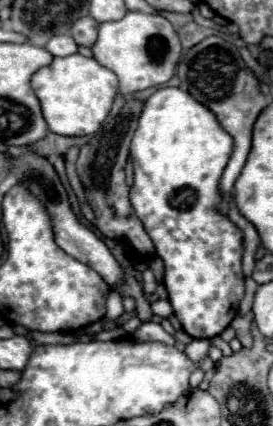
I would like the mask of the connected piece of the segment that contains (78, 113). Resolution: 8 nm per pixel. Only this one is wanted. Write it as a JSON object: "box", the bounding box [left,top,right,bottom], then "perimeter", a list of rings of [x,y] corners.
{"box":[32,53,118,137],"perimeter":[[[74,53],[68,57],[56,57],[52,65],[38,69],[32,75],[32,87],[40,99],[48,129],[56,135],[82,137],[92,135],[102,127],[118,93],[118,77],[96,59]]]}

